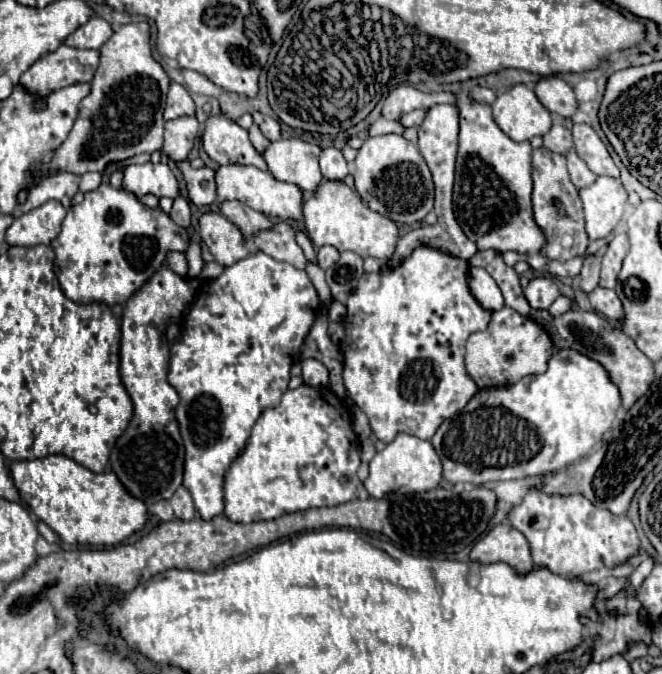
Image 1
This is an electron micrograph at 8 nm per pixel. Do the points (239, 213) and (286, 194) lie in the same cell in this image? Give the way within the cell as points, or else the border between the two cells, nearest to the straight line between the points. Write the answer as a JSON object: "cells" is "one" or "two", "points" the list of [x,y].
{"cells":"two","points":[[217,208],[224,201],[241,201],[248,205],[248,207],[264,213],[266,217],[275,221]]}

